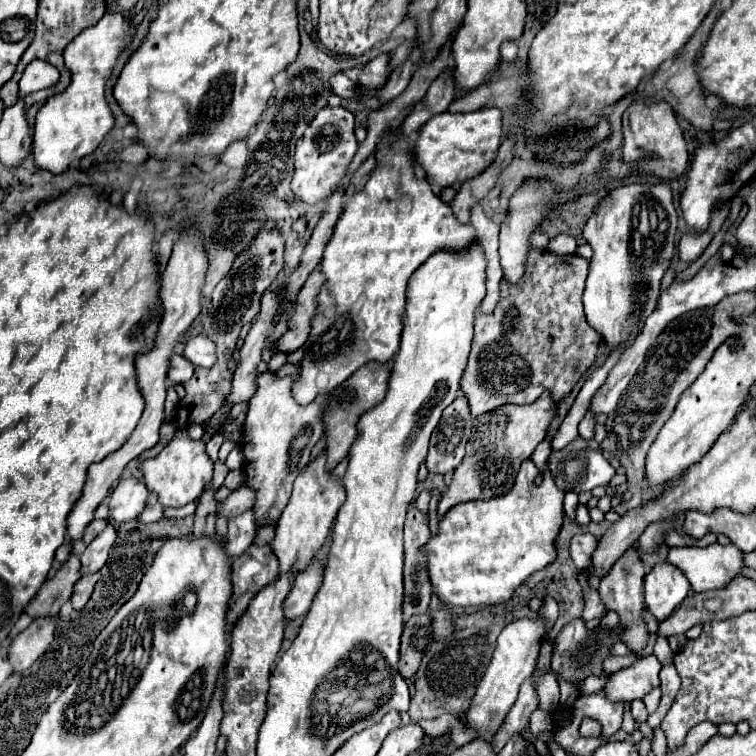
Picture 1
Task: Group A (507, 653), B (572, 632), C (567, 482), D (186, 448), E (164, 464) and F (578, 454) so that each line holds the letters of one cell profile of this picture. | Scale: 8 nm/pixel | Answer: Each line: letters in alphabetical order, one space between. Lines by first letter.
A
B
C F
D E

